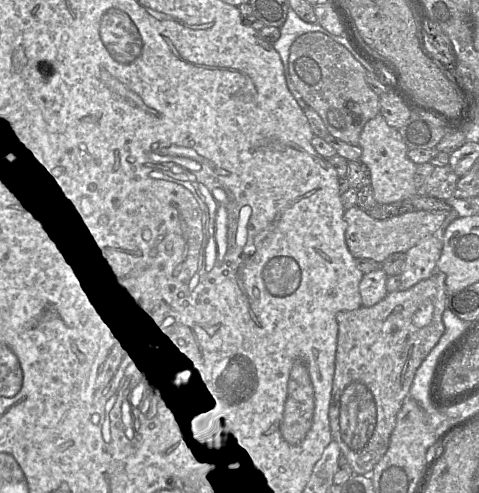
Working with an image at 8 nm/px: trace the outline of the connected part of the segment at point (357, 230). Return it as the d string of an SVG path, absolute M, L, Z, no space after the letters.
M455 203L451 211L415 211L408 212L386 220L376 220L357 206L344 212L347 224L345 232L346 244L355 258L371 259L381 263L393 253L406 253L423 238L445 231L449 222L463 213L462 203Z

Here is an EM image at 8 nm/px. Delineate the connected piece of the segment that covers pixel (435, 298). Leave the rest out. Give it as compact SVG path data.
M436 271L407 290L388 293L373 306L361 306L337 314L338 339L329 421L332 438L354 474L370 476L386 453L397 414L410 392L416 371L444 334L443 312L447 308L447 300L446 275Z

